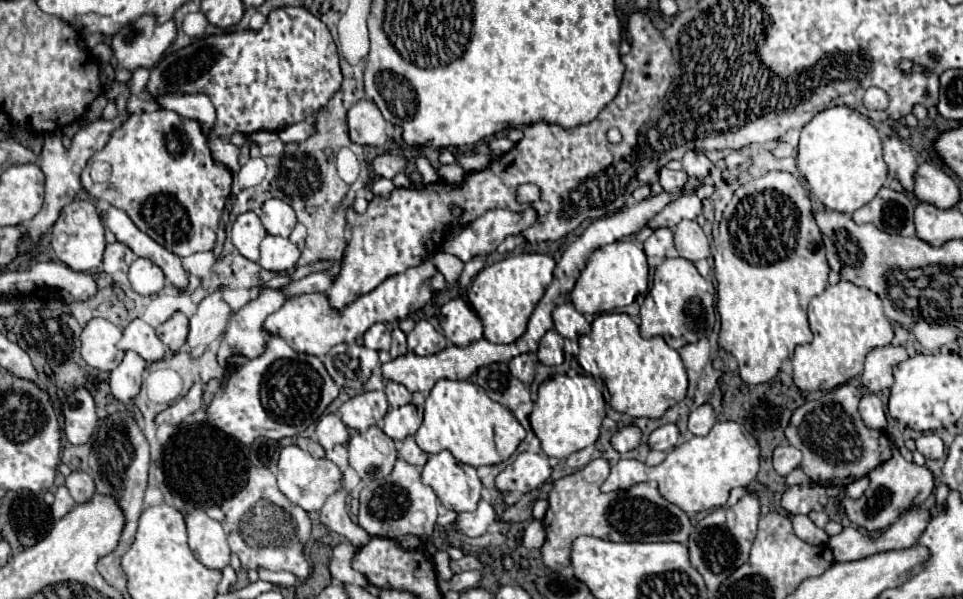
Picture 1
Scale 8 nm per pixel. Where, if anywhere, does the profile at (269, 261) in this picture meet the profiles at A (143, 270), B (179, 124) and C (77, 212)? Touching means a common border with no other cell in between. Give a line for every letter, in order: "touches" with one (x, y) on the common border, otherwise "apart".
A: apart
B: apart
C: apart

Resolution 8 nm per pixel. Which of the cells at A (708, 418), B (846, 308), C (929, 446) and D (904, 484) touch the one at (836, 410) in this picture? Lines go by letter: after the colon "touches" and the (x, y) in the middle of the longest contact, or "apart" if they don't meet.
A: apart
B: touches (835, 387)
C: apart
D: touches (882, 462)

